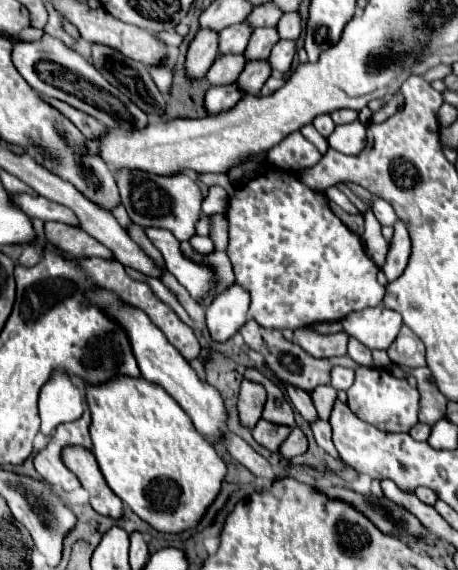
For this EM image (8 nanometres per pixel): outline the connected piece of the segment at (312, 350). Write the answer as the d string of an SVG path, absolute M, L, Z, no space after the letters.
M301 328L301 330L295 330L295 338L297 338L297 344L303 346L303 350L307 350L315 358L331 358L331 356L347 354L349 336L345 332L323 336L323 334L315 334L315 330L311 328Z

